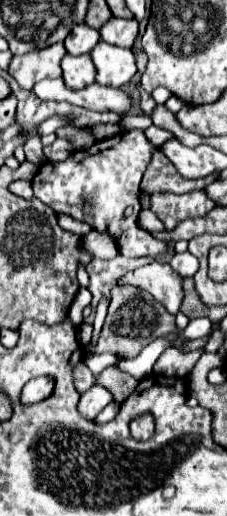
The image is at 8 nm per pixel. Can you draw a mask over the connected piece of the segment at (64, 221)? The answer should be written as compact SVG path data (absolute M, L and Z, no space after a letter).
M57 216L57 218L59 218L59 226L61 226L63 230L73 232L73 234L77 234L77 236L83 236L83 234L87 234L87 232L91 230L85 222L75 220L75 218L71 218L71 216Z

